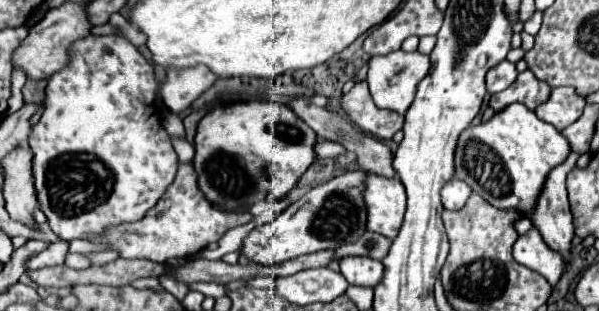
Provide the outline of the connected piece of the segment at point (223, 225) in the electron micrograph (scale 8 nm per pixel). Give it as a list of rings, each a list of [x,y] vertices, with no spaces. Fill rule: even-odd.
[[[178,164],[178,176],[166,194],[146,212],[136,224],[120,224],[110,228],[102,238],[94,242],[110,244],[112,250],[118,250],[122,258],[146,258],[152,262],[166,262],[168,258],[184,258],[204,250],[210,242],[218,242],[230,228],[248,224],[252,220],[250,212],[224,214],[214,208],[198,188],[196,170],[188,164]]]

